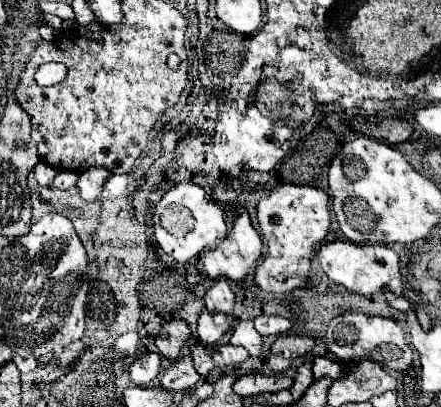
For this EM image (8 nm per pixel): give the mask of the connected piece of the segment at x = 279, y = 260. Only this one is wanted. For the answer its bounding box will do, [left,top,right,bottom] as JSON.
[254,184,332,294]

